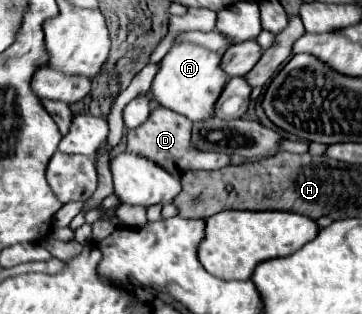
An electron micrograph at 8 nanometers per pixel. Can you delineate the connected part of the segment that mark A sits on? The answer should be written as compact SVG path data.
M176 41L158 63L158 73L150 89L154 101L166 105L168 109L176 109L176 113L190 117L192 123L210 119L214 115L214 103L222 93L222 85L226 85L228 81L226 73L218 69L218 61L220 53L216 51L208 51L196 43Z

